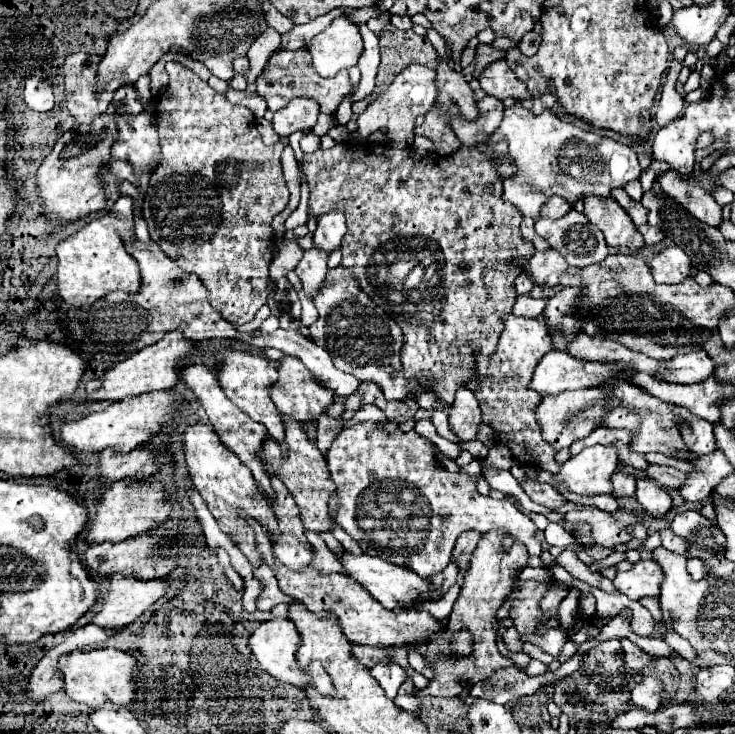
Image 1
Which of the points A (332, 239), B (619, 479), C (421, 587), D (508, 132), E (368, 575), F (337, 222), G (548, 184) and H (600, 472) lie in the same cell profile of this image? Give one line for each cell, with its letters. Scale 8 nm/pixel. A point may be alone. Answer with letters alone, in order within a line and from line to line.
A F
B
C E
D G
H

